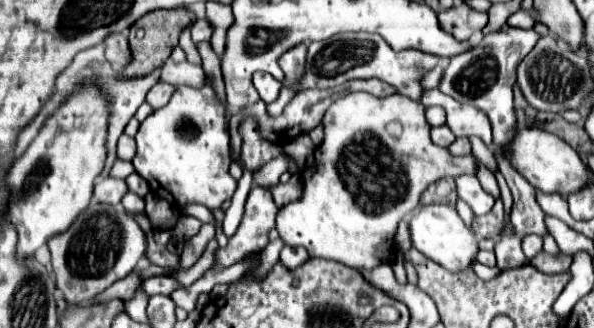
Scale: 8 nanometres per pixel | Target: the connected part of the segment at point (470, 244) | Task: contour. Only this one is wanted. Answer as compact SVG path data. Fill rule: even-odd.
M421 205L419 211L409 221L409 233L413 247L427 255L431 261L447 267L449 271L461 271L471 267L475 255L477 255L477 239L473 237L471 229L465 227L463 219L451 205Z

